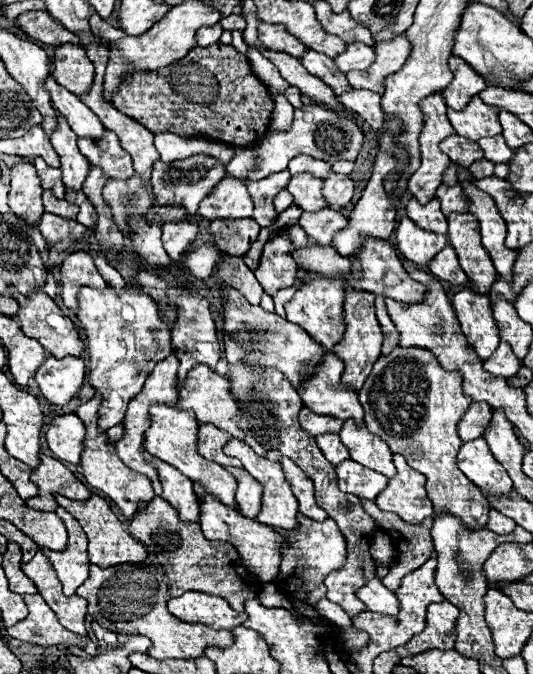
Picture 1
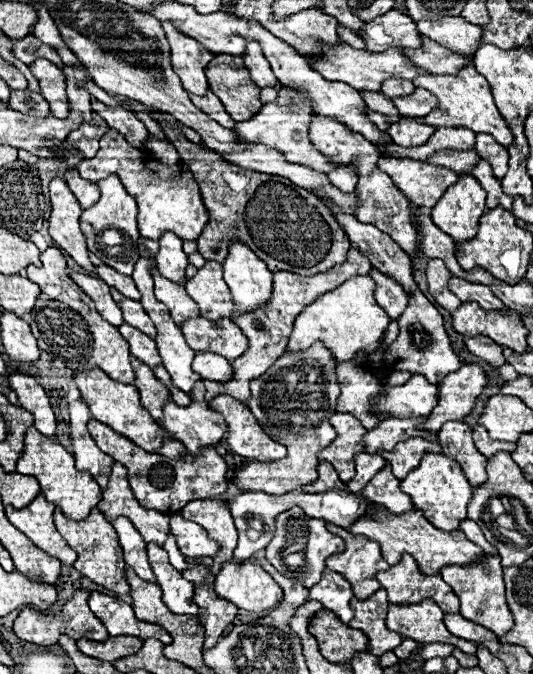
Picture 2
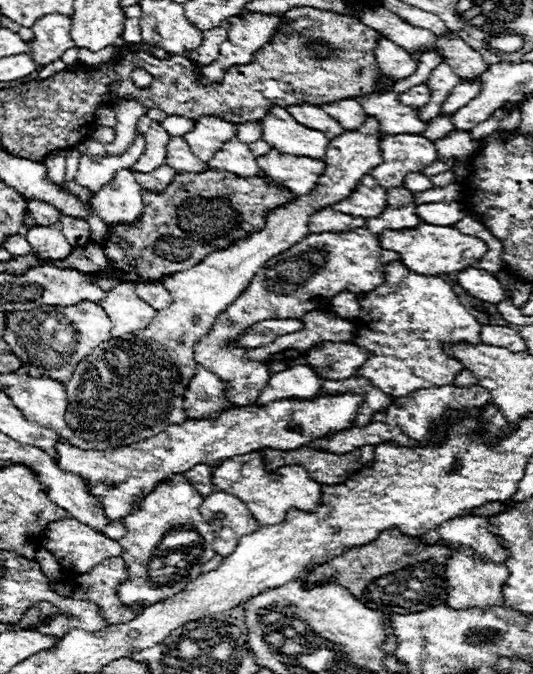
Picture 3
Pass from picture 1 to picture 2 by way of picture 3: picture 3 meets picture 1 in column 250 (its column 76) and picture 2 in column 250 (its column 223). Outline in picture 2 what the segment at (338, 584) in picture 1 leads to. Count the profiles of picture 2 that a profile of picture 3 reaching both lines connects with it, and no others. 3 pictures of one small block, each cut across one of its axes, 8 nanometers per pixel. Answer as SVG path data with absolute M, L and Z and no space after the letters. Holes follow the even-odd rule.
M234 242L228 248L228 258L224 260L224 280L234 298L234 316L248 314L270 300L272 272L242 242Z

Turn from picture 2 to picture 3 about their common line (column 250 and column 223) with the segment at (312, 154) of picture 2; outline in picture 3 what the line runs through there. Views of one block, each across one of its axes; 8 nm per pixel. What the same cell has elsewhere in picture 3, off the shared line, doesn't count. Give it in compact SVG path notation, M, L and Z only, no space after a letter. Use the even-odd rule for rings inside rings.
M220 116L198 118L194 130L184 136L194 156L202 158L202 162L208 162L214 156L214 150L218 150L224 142L232 138L236 138L236 124Z

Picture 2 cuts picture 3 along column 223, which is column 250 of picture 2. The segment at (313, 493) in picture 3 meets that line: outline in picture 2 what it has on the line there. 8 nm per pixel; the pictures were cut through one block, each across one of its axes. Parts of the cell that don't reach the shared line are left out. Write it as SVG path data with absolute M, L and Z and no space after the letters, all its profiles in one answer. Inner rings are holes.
M316 342L314 346L310 346L310 350L284 352L282 358L278 358L266 374L252 380L252 414L272 440L280 440L288 448L288 454L286 458L272 462L250 461L246 470L242 466L234 476L234 484L240 490L266 492L266 494L280 496L280 494L296 490L298 486L310 484L318 478L316 452L320 452L324 446L328 446L336 438L336 430L328 422L330 414L334 414L336 410L336 398L340 394L340 386L336 382L336 366L338 362L330 356L330 350L326 350L322 342ZM310 370L314 370L314 384L306 384L306 376L310 374ZM296 384L298 384L298 398L302 400L306 398L308 402L306 408L304 406L300 408L298 400L286 398L286 394L290 392L290 386L296 388Z

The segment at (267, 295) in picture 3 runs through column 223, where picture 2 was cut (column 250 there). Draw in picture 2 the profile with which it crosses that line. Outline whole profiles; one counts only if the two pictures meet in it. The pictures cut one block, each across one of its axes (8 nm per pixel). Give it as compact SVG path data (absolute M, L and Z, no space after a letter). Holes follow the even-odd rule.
M352 248L348 252L348 260L344 264L338 264L334 266L332 270L328 272L322 272L322 274L314 274L314 276L300 276L300 274L294 274L294 272L276 272L274 274L274 290L272 290L272 298L266 306L250 312L250 314L244 314L240 318L232 318L240 328L242 332L248 336L248 352L244 352L240 358L236 358L232 362L232 368L234 368L234 378L226 384L218 384L218 382L210 382L210 380L203 380L206 393L205 400L210 402L212 398L221 394L226 394L240 400L240 402L246 402L248 396L250 396L250 390L248 390L248 382L262 376L274 362L276 358L280 358L284 352L286 352L286 342L290 338L290 332L292 332L292 322L294 318L310 304L314 302L316 298L320 298L322 294L334 290L336 286L340 286L342 282L346 282L348 278L352 276L366 276L368 272L372 270L370 262L366 256L360 254L358 248Z

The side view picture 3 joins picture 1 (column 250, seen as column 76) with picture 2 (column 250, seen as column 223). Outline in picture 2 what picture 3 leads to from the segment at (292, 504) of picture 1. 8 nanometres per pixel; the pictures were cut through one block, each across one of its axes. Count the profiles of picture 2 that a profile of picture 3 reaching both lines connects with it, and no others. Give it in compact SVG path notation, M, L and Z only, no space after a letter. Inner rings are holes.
M218 396L210 402L212 410L218 410L228 424L228 446L234 454L248 460L272 462L286 456L286 448L264 434L252 412L230 396Z

